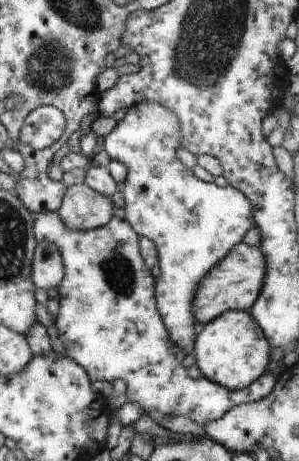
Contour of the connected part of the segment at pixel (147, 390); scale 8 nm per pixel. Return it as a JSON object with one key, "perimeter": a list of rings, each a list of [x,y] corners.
{"perimeter":[[[118,189],[115,195],[112,197],[113,200],[113,214],[112,219],[102,227],[92,228],[91,230],[73,230],[69,228],[61,219],[57,212],[46,212],[46,213],[34,213],[31,212],[33,217],[33,234],[38,242],[53,243],[60,252],[61,258],[63,259],[64,275],[60,285],[58,286],[59,293],[59,309],[58,314],[54,317],[54,323],[58,328],[59,338],[64,345],[64,353],[72,361],[75,361],[80,367],[83,367],[88,374],[88,377],[92,381],[112,382],[114,379],[124,379],[127,385],[127,391],[125,392],[129,398],[129,401],[136,402],[143,411],[143,416],[150,416],[152,419],[159,424],[159,421],[166,416],[186,416],[188,419],[199,423],[202,427],[204,423],[220,419],[226,411],[230,410],[231,407],[247,404],[250,402],[257,402],[264,399],[273,390],[274,384],[277,380],[277,373],[266,373],[262,377],[256,379],[248,387],[242,388],[241,390],[231,390],[223,385],[211,382],[204,376],[197,379],[190,378],[187,374],[187,369],[182,366],[182,359],[186,356],[185,353],[177,347],[177,355],[173,355],[170,352],[169,331],[166,329],[164,322],[162,321],[161,315],[157,310],[157,303],[155,302],[155,278],[150,273],[150,268],[146,265],[146,262],[142,259],[139,252],[139,235],[130,227],[128,221],[125,218],[125,199],[122,191]]]}

